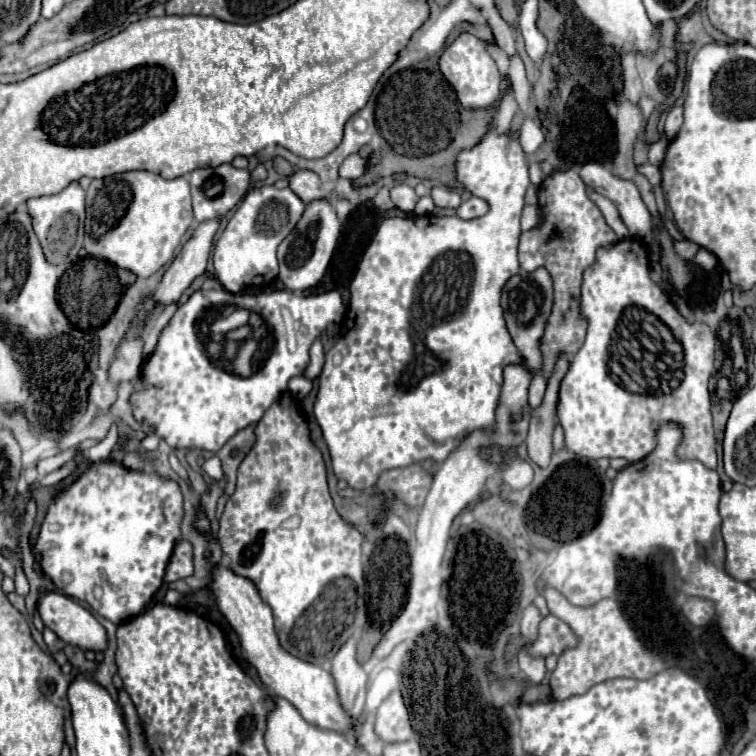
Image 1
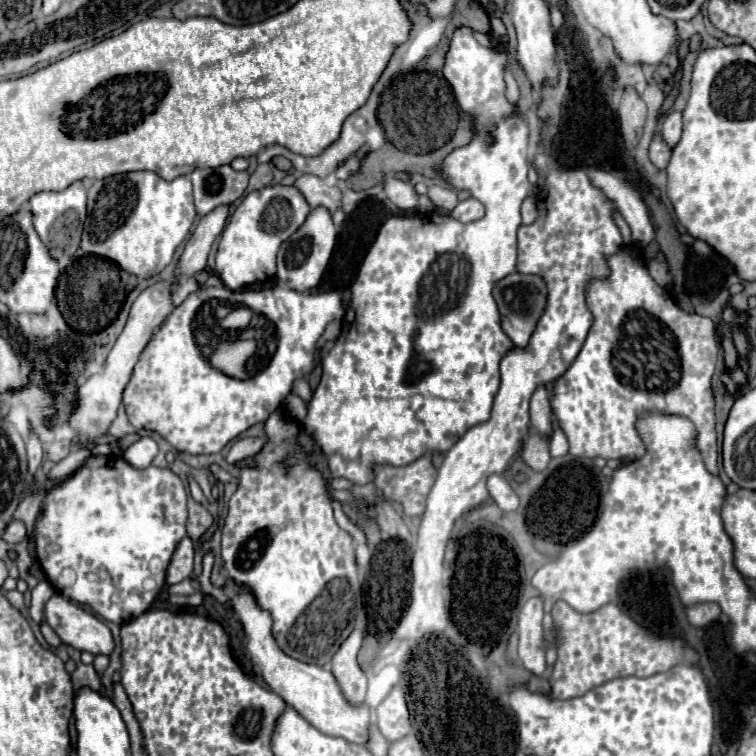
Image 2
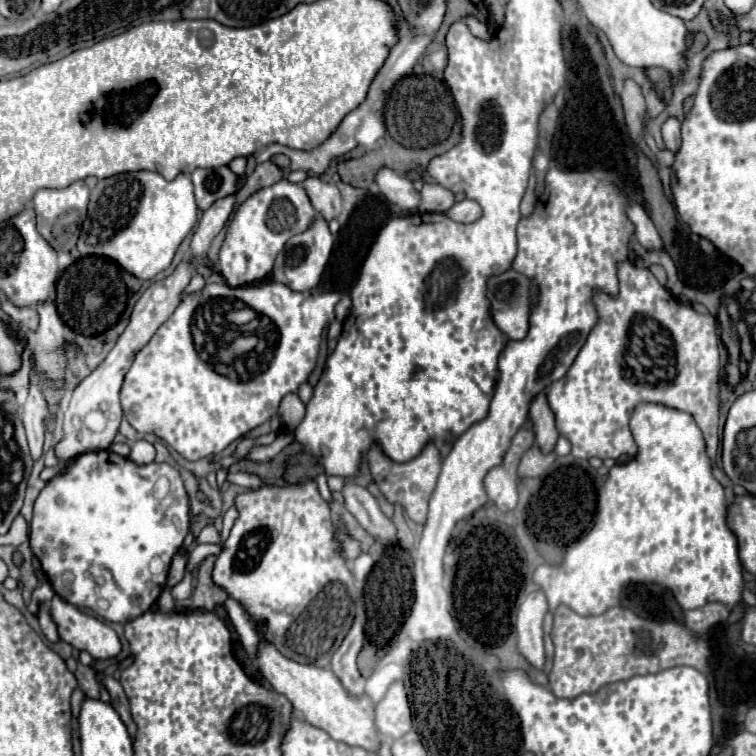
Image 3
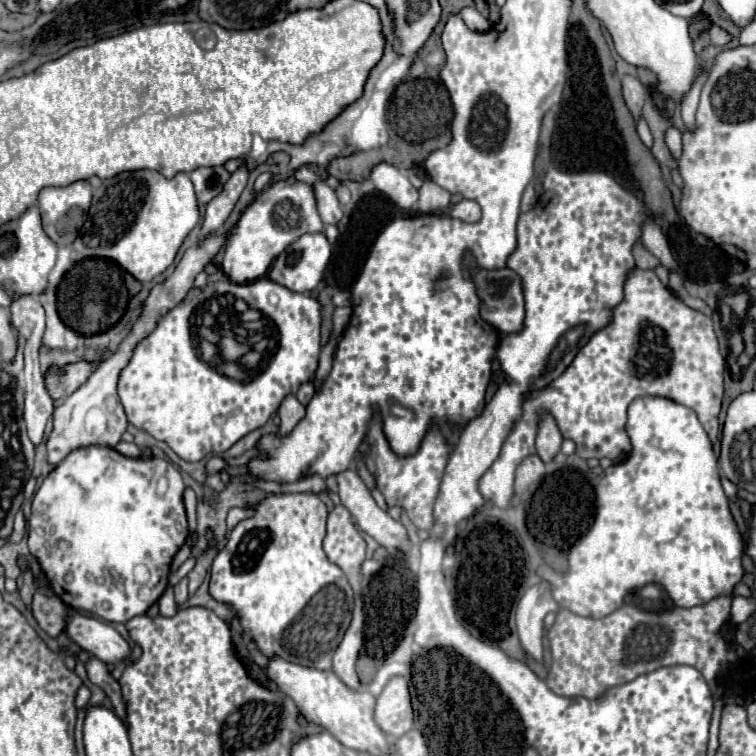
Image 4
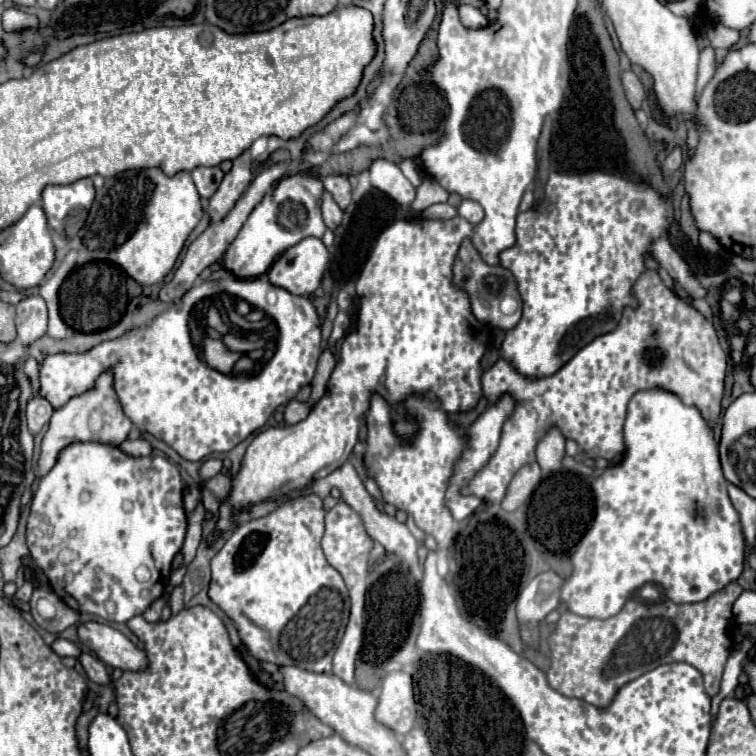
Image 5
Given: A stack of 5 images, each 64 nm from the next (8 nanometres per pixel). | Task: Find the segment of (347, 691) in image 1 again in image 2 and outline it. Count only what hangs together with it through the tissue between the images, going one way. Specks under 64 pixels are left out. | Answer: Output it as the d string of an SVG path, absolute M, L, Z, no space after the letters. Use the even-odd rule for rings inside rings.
M358 626L340 646L340 650L332 656L332 674L338 680L342 694L346 696L346 700L352 706L360 706L364 704L364 696L366 696L366 674L362 672L362 668L356 662L356 654L358 648L362 644L362 628Z

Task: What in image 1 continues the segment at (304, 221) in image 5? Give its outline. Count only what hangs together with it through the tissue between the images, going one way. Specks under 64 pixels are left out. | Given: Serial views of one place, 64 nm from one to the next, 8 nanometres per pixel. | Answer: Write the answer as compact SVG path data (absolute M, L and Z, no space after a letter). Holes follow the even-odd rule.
M262 186L250 190L244 200L238 204L234 216L228 220L222 236L218 238L214 246L214 270L216 280L232 294L238 294L250 286L264 286L270 284L278 276L278 260L276 260L276 248L278 244L290 234L290 230L296 226L304 212L304 202L290 190L290 188L274 188L274 186Z

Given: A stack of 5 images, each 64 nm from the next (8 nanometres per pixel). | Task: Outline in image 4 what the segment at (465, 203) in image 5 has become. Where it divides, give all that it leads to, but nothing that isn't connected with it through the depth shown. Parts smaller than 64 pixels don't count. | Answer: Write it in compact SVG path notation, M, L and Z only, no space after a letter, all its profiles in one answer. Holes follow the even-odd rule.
M462 200L450 208L450 216L462 222L478 222L482 216L482 210L474 200Z

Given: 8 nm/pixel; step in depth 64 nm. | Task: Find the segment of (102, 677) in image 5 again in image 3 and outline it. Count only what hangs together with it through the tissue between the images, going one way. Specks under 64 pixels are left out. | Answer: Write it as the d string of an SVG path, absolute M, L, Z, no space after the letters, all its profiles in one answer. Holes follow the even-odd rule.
M104 676L104 684L106 684L108 692L110 692L110 704L116 708L116 712L120 714L122 722L124 722L126 728L128 728L130 738L134 740L134 736L136 736L136 724L134 724L134 720L132 720L130 706L128 706L128 698L126 698L126 694L124 694L120 682L114 680L112 676Z

